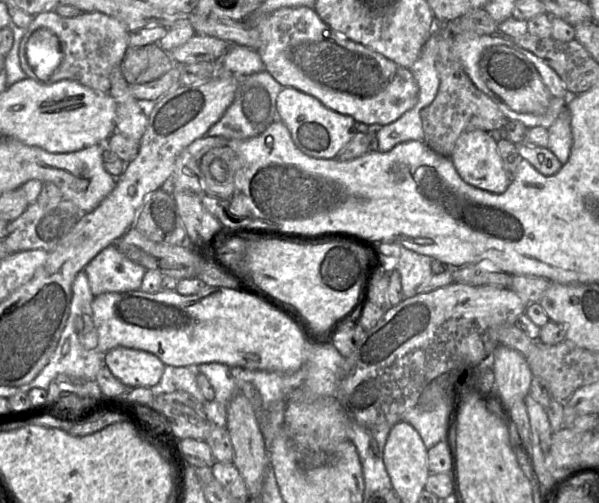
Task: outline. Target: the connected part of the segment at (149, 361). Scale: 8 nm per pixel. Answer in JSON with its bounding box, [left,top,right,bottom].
[105,346,166,388]

